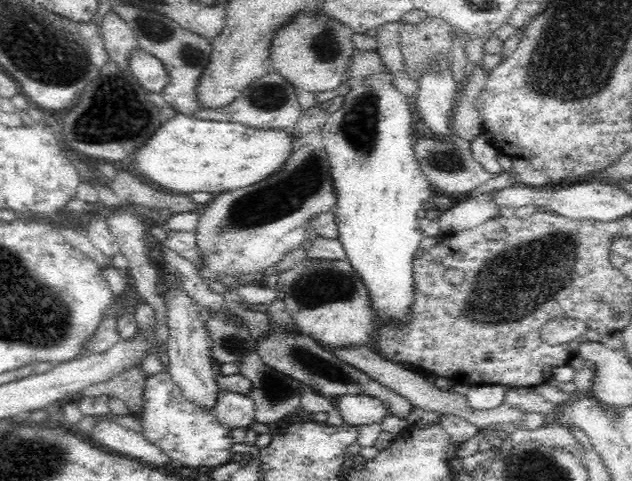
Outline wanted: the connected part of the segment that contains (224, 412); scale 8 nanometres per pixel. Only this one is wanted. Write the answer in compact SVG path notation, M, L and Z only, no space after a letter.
M221 391L215 404L215 420L228 430L248 429L255 422L254 402L248 396Z

